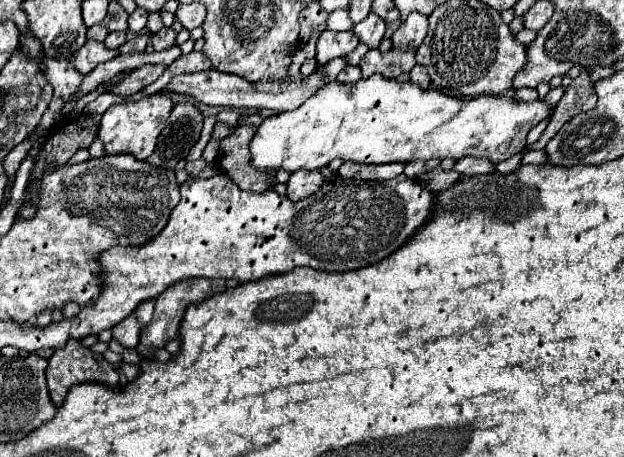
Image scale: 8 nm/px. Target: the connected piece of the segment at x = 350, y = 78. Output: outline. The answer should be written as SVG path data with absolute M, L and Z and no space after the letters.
M345 67L345 69L337 75L337 81L339 81L339 83L355 83L357 79L361 79L359 67Z

